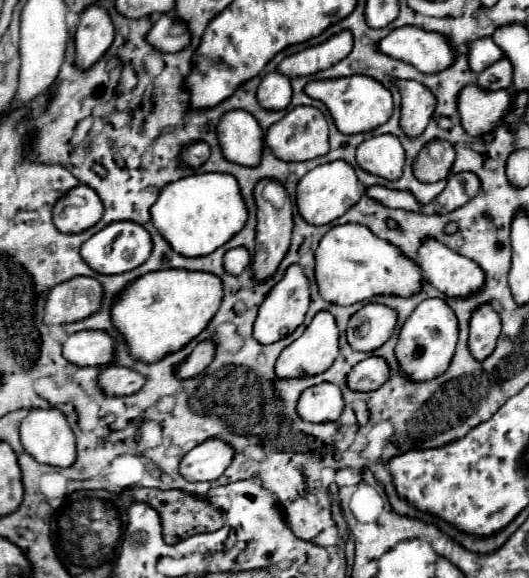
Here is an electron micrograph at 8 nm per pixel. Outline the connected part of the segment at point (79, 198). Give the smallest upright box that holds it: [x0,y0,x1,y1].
[53,185,103,233]

